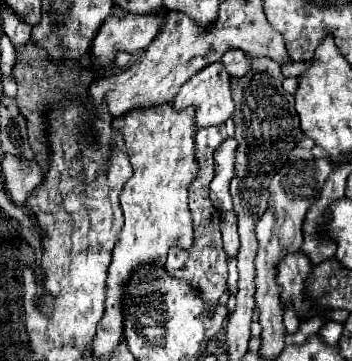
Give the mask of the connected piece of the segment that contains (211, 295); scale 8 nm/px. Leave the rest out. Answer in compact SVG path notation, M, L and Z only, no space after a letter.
M223 123L199 129L199 133L195 135L195 159L199 165L199 173L195 181L189 185L189 207L195 221L195 241L189 251L183 251L177 247L171 249L165 261L165 271L177 281L185 281L193 285L197 293L201 293L201 299L209 309L215 309L219 303L219 297L227 291L227 257L223 253L221 229L219 229L221 213L213 207L209 197L209 183L213 179L213 151L219 147L223 139L227 139Z

